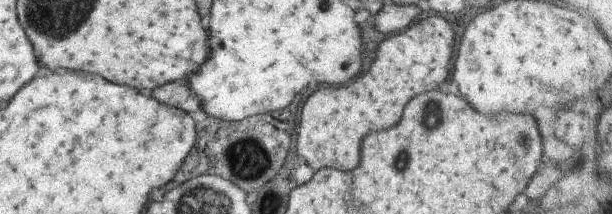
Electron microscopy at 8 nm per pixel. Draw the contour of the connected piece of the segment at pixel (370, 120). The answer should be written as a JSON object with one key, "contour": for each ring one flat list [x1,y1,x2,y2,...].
{"contour":[[426,16,403,31,384,36,364,74,346,86,318,88,306,98,298,116,296,152,312,170,336,168,352,170,358,162,360,140,368,132,396,124,404,104,426,90,438,88,448,76,454,50,454,33,440,16]]}

